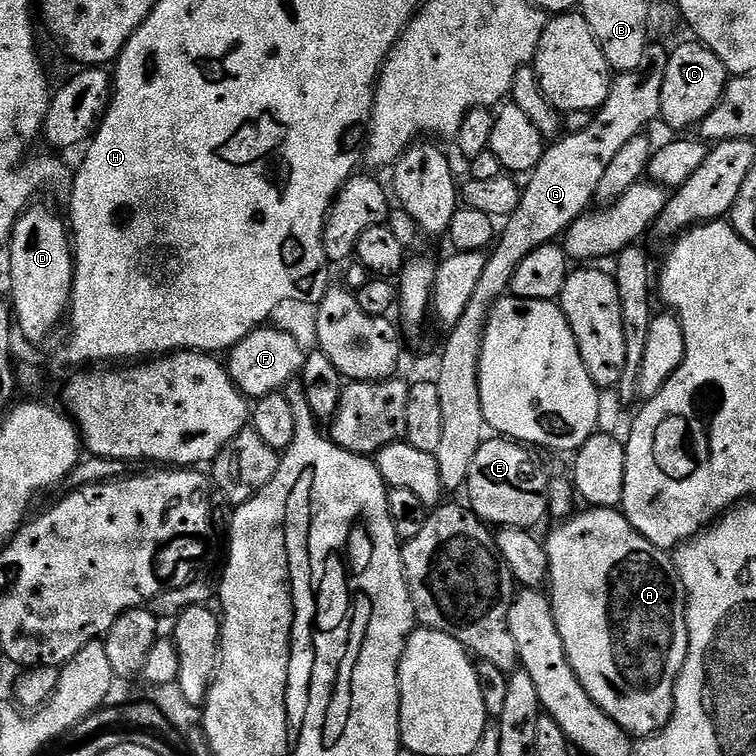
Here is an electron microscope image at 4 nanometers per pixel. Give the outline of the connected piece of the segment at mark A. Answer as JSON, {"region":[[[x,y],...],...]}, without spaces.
{"region":[[[584,510],[577,511],[567,517],[552,533],[546,536],[546,547],[548,549],[548,579],[552,584],[550,599],[552,602],[552,613],[554,622],[558,626],[558,634],[562,634],[562,646],[566,646],[566,658],[586,694],[594,698],[596,705],[601,708],[618,726],[622,726],[625,732],[636,738],[647,738],[656,732],[661,732],[670,722],[674,710],[674,690],[676,689],[676,675],[682,670],[688,653],[688,597],[684,594],[684,587],[680,576],[676,573],[675,559],[665,549],[654,546],[630,522],[624,517],[620,510]]]}

